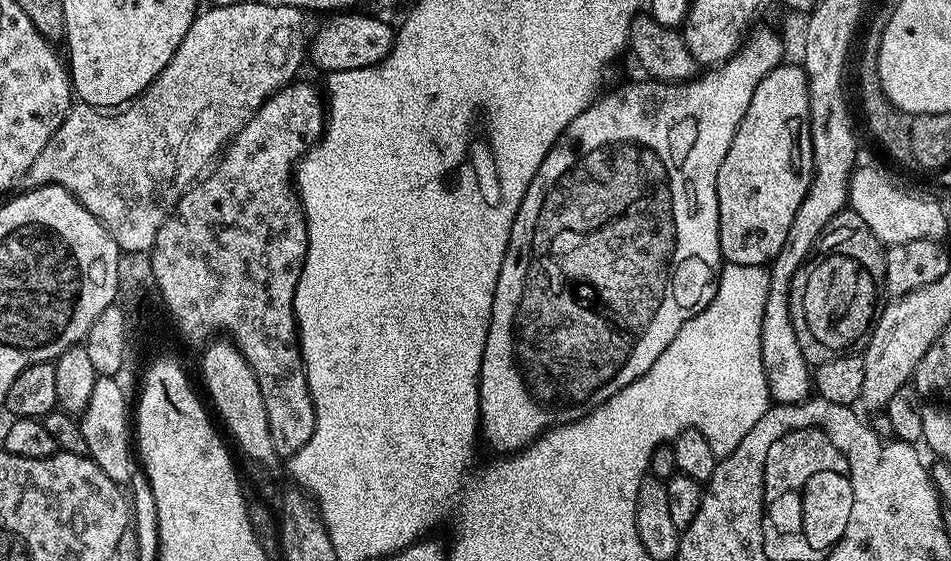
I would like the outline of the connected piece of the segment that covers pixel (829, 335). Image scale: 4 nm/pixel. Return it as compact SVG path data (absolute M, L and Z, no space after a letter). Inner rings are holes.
M851 210L839 212L792 279L790 314L809 365L863 353L886 303L885 249Z

